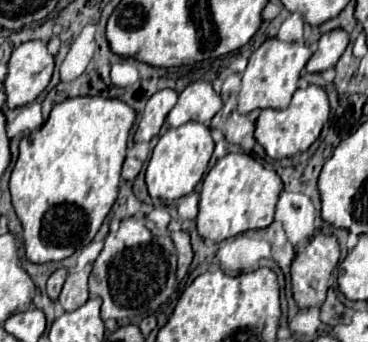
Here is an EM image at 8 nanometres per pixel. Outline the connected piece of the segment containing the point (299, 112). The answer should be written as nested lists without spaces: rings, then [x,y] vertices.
[[[308,85],[306,89],[298,89],[292,97],[292,103],[286,109],[262,109],[256,121],[256,141],[264,147],[264,151],[272,159],[292,157],[298,151],[306,151],[318,137],[328,119],[330,105],[328,95],[318,85]]]

